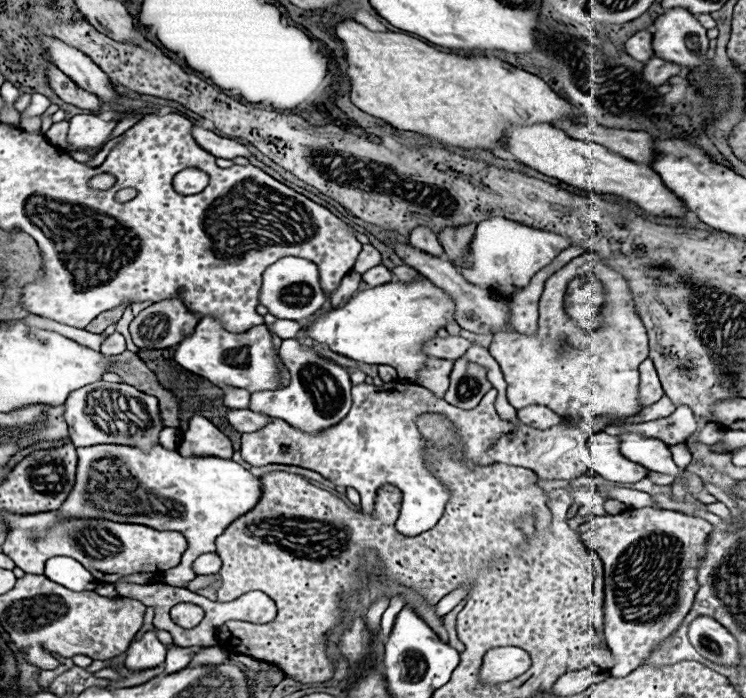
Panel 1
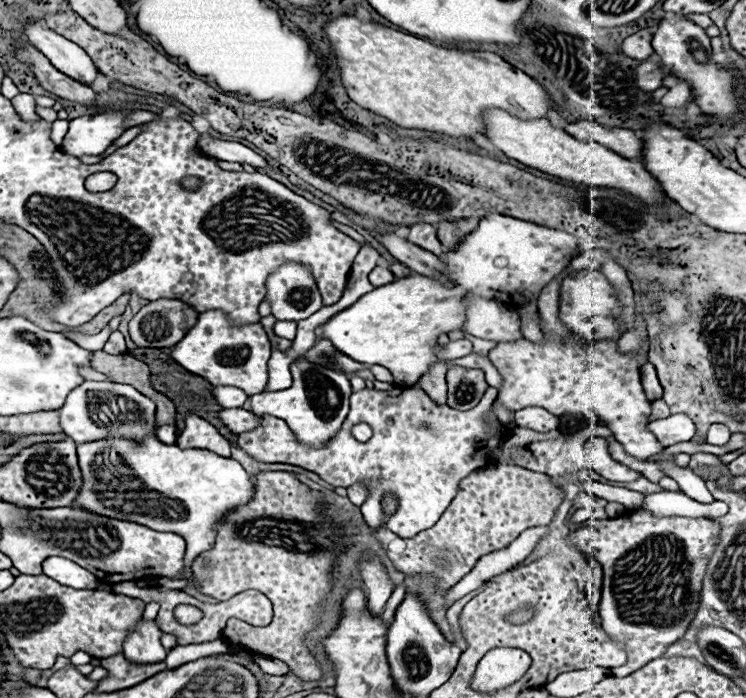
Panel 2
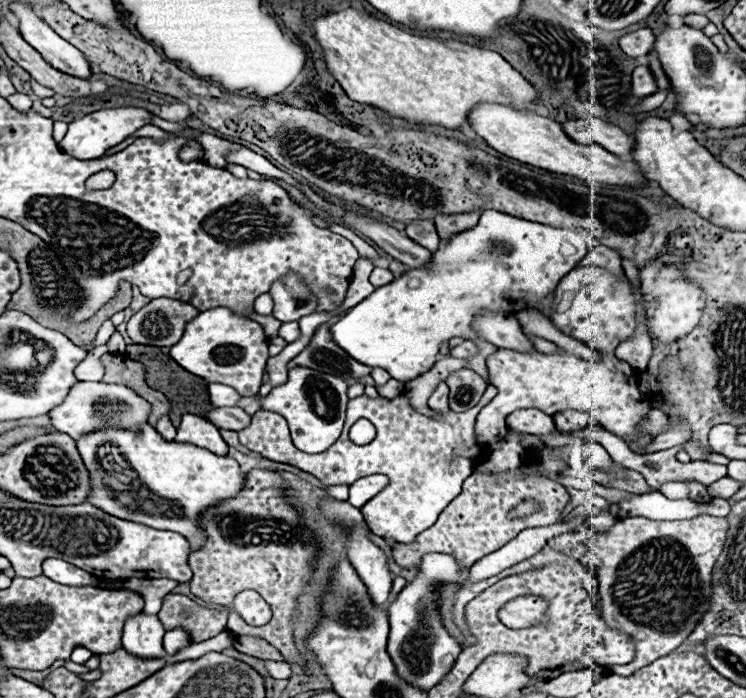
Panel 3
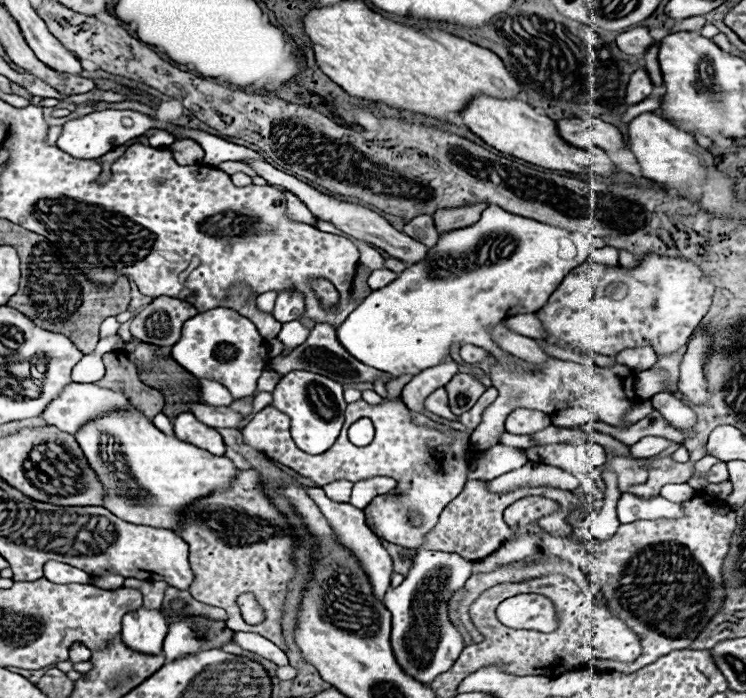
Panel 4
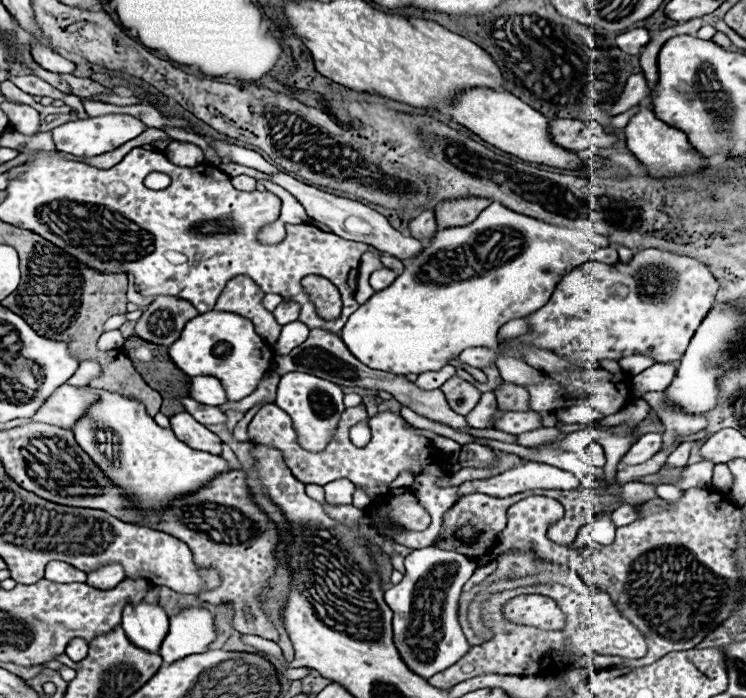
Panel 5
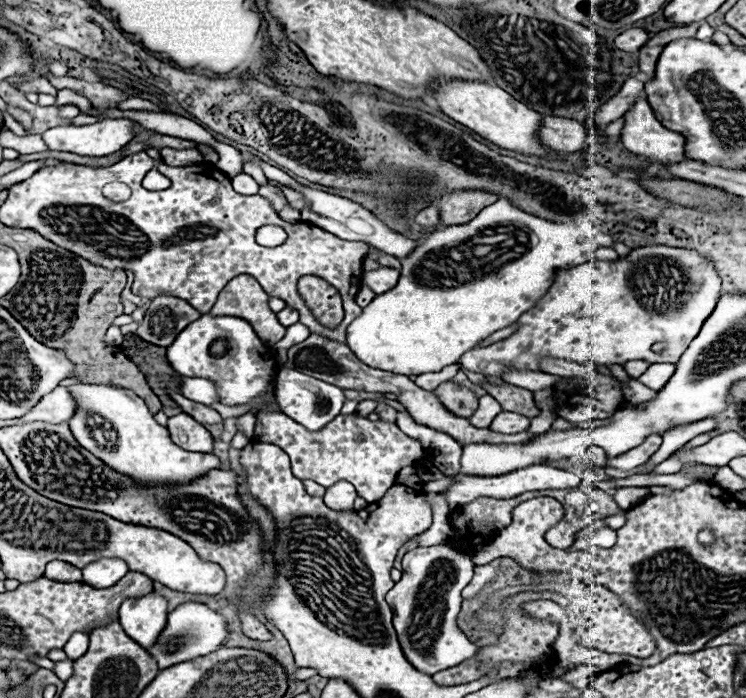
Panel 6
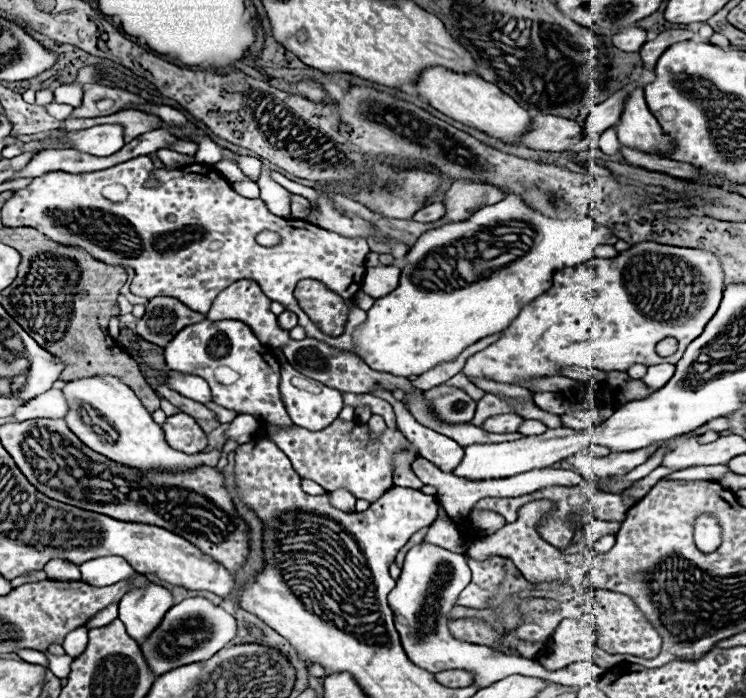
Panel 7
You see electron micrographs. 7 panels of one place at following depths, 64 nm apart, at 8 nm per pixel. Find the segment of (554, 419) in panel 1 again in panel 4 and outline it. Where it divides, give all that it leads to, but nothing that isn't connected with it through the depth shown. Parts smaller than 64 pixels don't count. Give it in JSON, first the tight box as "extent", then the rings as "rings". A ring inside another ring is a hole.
{"extent":[506,408,550,434],"rings":[[[518,408],[508,414],[506,418],[506,432],[512,434],[534,434],[544,428],[548,428],[550,416],[538,410],[528,410],[528,408]]]}

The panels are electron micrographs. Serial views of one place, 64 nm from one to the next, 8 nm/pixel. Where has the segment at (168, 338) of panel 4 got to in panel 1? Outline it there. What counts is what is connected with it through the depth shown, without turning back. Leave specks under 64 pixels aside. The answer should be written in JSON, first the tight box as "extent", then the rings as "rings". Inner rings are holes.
{"extent":[130,300,198,348],"rings":[[[162,300],[130,322],[130,336],[138,348],[172,348],[194,334],[198,320],[180,300]]]}

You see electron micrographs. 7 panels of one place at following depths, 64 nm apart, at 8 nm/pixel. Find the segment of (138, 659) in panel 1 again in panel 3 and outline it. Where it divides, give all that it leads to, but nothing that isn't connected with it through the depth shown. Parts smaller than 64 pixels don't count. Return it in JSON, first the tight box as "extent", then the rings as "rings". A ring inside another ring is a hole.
{"extent":[122,614,166,658],"rings":[[[138,614],[132,616],[124,624],[124,636],[122,636],[122,646],[128,654],[138,656],[138,658],[164,658],[166,652],[162,648],[162,638],[164,638],[164,628],[158,616],[148,616],[148,614]]]}

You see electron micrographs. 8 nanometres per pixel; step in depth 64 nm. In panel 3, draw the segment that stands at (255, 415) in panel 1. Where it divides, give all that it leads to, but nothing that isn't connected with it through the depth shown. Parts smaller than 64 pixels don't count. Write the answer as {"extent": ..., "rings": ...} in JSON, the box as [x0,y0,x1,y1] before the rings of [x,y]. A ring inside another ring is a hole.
{"extent":[208,408,252,432],"rings":[[[214,408],[208,412],[208,420],[218,428],[240,432],[250,426],[252,416],[246,414],[242,408]]]}

